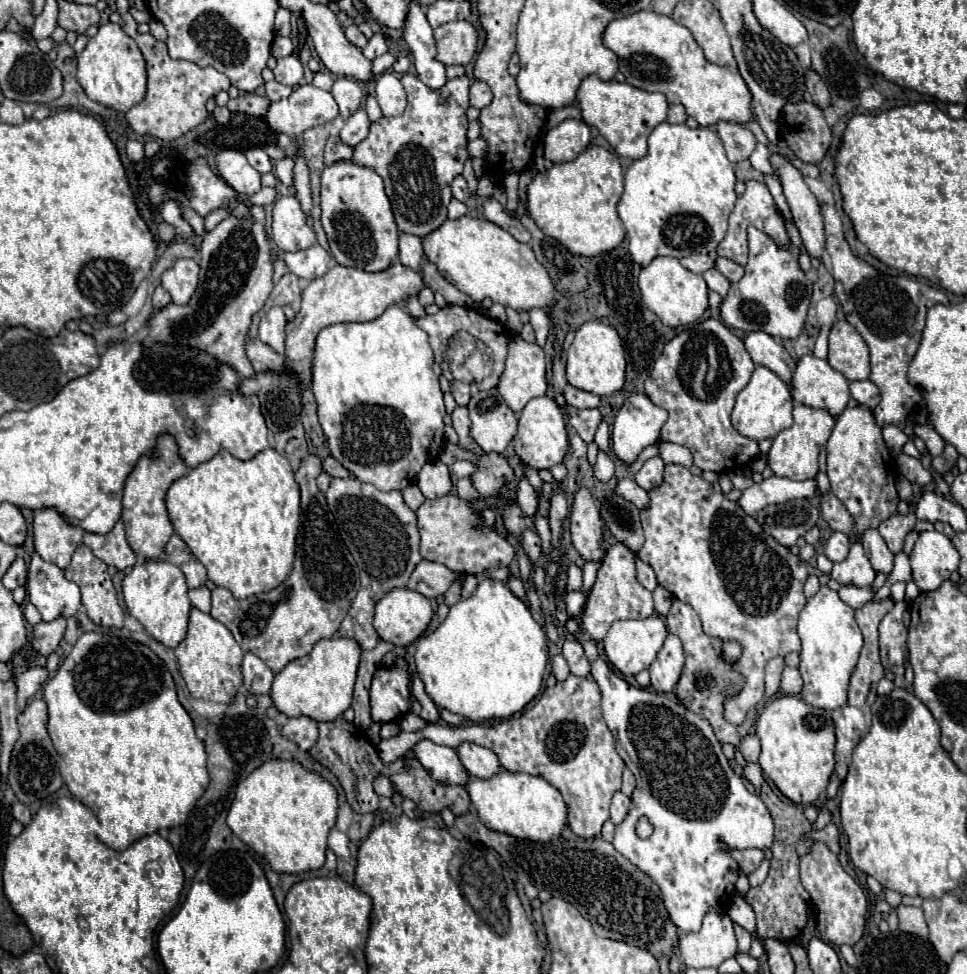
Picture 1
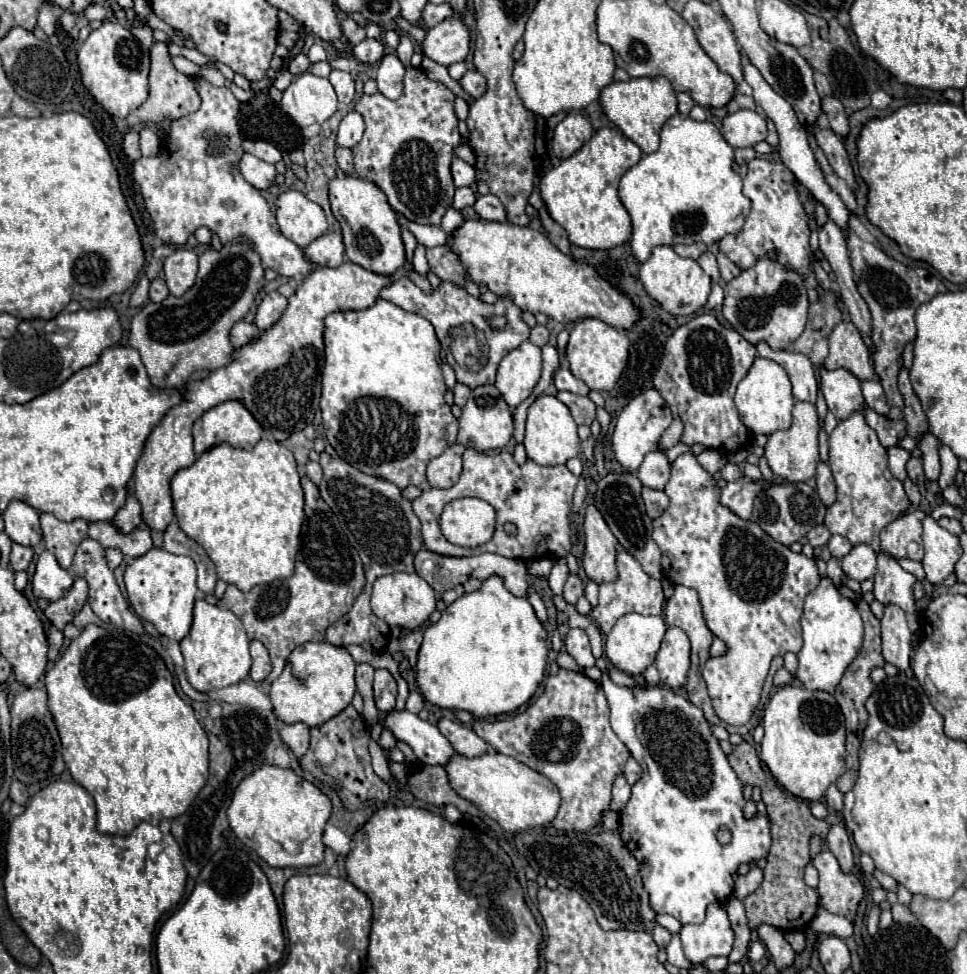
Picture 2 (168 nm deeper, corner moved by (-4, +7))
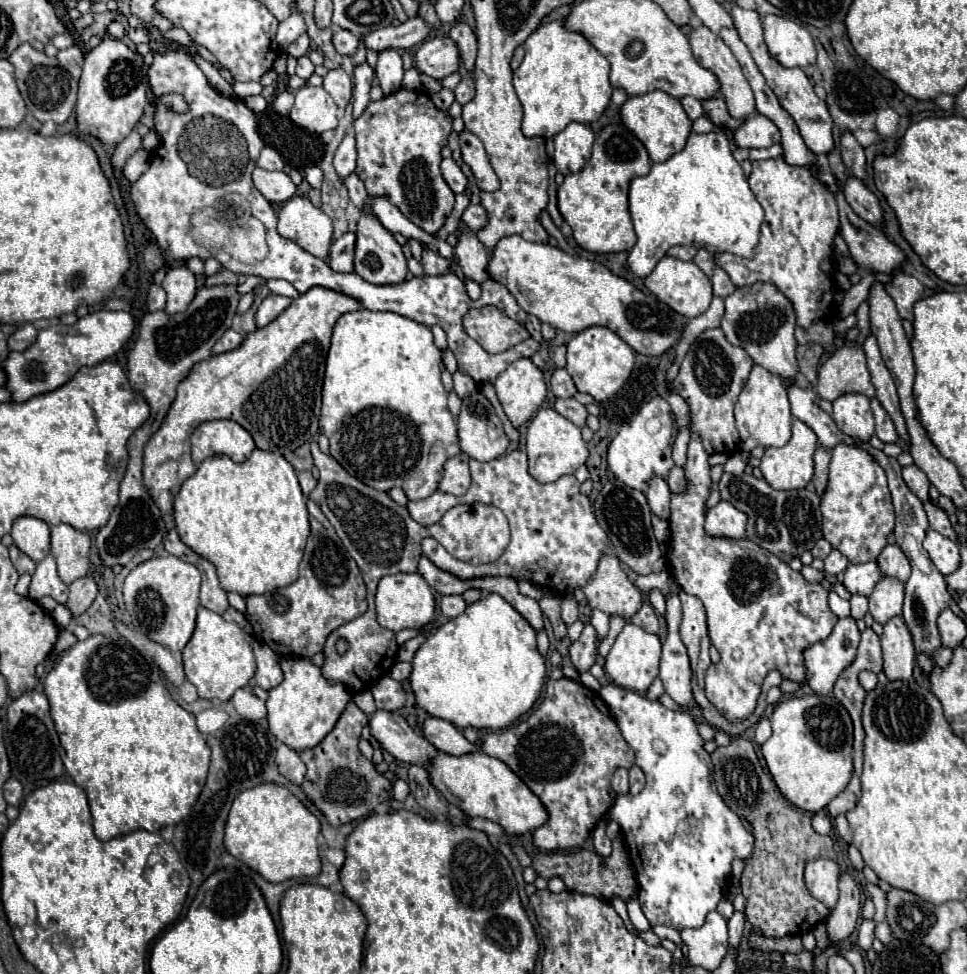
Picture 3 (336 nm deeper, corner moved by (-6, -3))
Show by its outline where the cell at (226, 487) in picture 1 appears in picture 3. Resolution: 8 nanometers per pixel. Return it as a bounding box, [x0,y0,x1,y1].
[173,449,309,597]

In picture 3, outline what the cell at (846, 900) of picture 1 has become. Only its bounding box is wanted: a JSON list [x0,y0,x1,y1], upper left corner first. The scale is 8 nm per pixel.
[805,859,839,911]

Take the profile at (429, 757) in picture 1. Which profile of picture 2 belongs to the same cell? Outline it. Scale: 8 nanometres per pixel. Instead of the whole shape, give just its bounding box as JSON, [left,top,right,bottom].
[383,709,455,765]

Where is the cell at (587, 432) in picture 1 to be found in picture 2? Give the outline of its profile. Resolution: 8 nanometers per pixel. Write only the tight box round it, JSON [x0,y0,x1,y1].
[557,391,595,425]

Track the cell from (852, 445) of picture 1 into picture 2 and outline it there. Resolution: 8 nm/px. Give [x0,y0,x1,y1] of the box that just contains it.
[825,413,909,555]

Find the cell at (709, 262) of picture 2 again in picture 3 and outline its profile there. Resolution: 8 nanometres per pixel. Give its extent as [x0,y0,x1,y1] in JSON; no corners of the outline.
[693,249,715,275]

